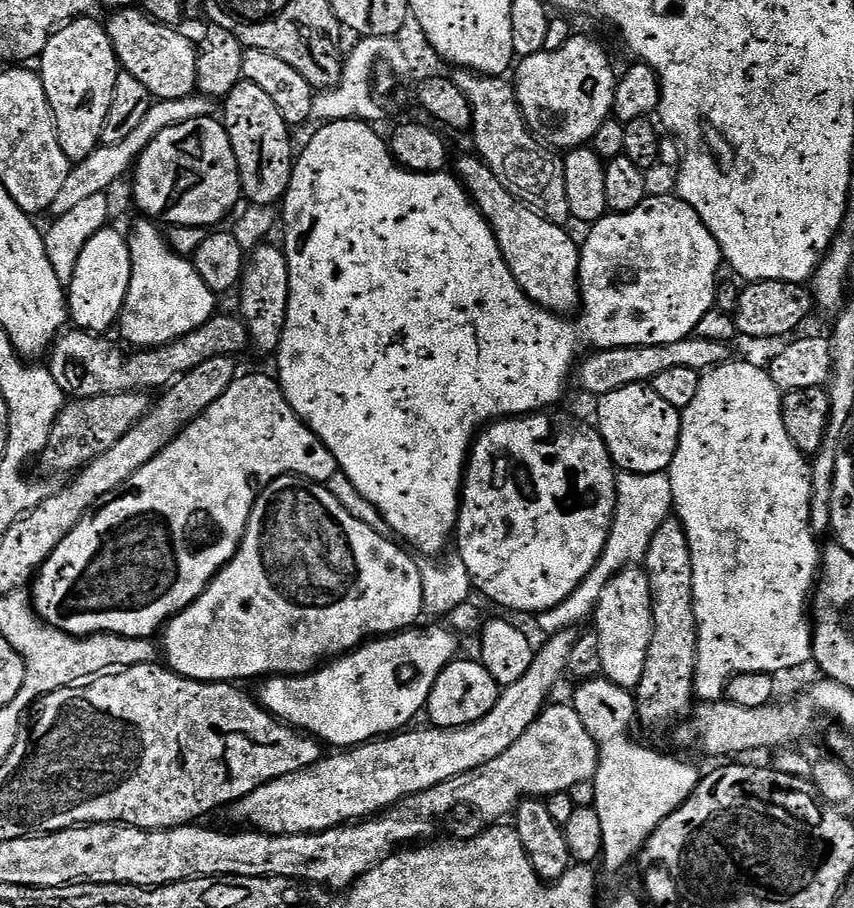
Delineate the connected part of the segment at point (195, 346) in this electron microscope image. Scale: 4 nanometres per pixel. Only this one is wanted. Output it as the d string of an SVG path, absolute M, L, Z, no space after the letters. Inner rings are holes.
M234 314L220 315L213 315L202 327L181 340L161 348L141 349L131 359L126 358L123 347L114 348L106 340L107 337L74 328L72 332L63 333L52 346L48 356L48 369L57 384L75 399L134 391L150 392L150 389L160 387L163 389L208 359L238 356L238 353L251 345L248 325L241 317Z

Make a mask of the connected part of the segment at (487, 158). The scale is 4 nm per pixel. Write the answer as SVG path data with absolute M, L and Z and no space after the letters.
M467 70L453 71L450 79L470 102L470 137L476 143L475 155L492 169L493 174L516 195L517 200L535 208L548 220L561 226L567 225L570 215L563 163L558 158L556 161L557 153L541 143L536 133L528 128L513 81L504 76L481 76L479 72Z

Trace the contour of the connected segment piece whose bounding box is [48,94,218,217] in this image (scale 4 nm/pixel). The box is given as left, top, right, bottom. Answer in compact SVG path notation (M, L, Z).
M193 94L186 98L174 98L173 100L156 100L150 106L146 118L142 118L140 125L130 134L126 134L126 138L122 142L100 145L90 156L79 161L71 169L64 187L51 203L48 209L49 213L53 217L68 214L85 199L92 198L98 193L107 193L108 188L112 187L127 171L129 173L133 169L141 153L146 150L146 146L151 140L158 138L158 134L162 134L162 130L170 130L172 126L190 122L194 118L215 117L217 112L217 101L210 96L201 94Z

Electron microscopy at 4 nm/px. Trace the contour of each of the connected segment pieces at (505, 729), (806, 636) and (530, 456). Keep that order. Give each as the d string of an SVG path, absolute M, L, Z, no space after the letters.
M572 630L549 635L545 639L548 641L541 648L539 645L538 651L533 655L530 670L518 682L507 685L497 698L494 710L490 710L490 714L486 714L478 722L461 728L427 726L428 728L420 728L417 732L401 730L391 738L377 738L367 744L332 754L336 756L325 755L314 766L277 780L271 780L270 783L263 784L246 798L236 801L230 808L233 818L249 820L252 823L249 825L253 829L266 832L270 836L325 832L327 828L338 828L349 822L360 822L365 818L375 817L391 809L388 807L398 803L399 800L407 801L420 792L430 790L450 778L466 774L498 758L506 750L510 750L510 746L514 746L514 742L518 742L522 734L526 734L529 726L544 711L549 703L548 695L551 694L552 687L559 682L560 675L568 672L568 659L577 639L577 633Z
M733 359L731 362L719 364L711 370L705 371L700 378L700 386L698 394L694 396L694 402L690 406L686 406L680 413L680 441L676 447L676 453L672 459L672 464L668 467L667 476L670 478L670 486L672 487L672 507L675 515L680 521L680 525L684 527L684 533L688 539L688 549L690 550L690 558L692 559L692 602L696 610L696 627L698 629L698 639L696 641L696 678L694 681L694 692L701 701L715 702L725 699L725 685L736 676L754 675L756 673L771 673L779 674L778 672L788 672L791 668L800 668L803 664L811 665L812 658L812 634L814 631L813 621L810 619L810 601L814 596L814 589L818 584L818 577L822 572L822 548L818 544L817 533L808 534L812 531L811 526L811 498L808 497L808 483L812 480L804 480L804 465L800 464L800 460L805 457L805 454L796 448L795 443L791 440L790 434L787 433L786 426L783 420L782 403L780 397L782 392L777 387L772 378L771 371L759 368L756 364L747 364L744 360Z
M541 410L526 416L504 418L491 426L485 427L479 433L466 465L460 516L456 519L454 548L456 544L457 550L460 551L460 560L464 563L465 568L463 568L463 571L470 574L471 583L478 586L478 592L514 612L539 614L557 608L588 577L590 570L593 569L605 548L616 509L616 477L618 472L599 431L591 423L589 423L590 425L583 424L582 421L575 420L572 416L547 416L548 414L547 411Z

